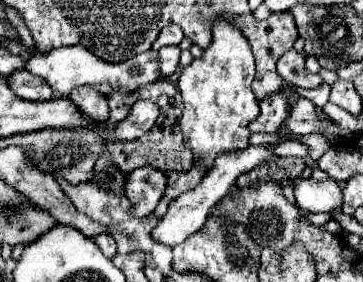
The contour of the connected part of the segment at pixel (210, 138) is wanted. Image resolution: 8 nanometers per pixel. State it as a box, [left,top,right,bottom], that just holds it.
[178,18,260,170]

